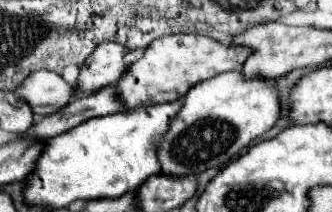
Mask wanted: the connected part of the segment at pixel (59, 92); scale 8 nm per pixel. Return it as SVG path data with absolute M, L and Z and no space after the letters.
M42 69L28 75L16 93L32 107L34 113L52 115L52 111L60 111L60 107L66 107L74 99L76 87L64 81L58 73Z

